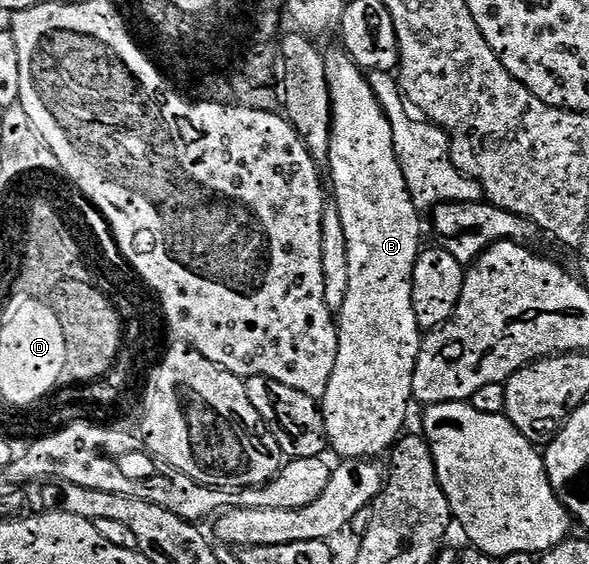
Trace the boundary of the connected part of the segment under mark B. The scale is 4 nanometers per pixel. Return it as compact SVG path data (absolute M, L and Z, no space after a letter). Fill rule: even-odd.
M344 50L328 52L324 62L326 78L331 84L332 103L331 140L326 164L332 167L330 188L336 191L334 205L340 211L342 229L345 230L349 286L345 304L338 313L340 337L334 374L330 374L330 386L326 386L326 394L319 405L331 451L336 451L337 457L346 460L380 458L400 439L408 420L408 407L414 404L412 387L416 360L420 357L422 329L415 314L412 279L422 251L422 212L412 201L403 168L396 156L394 127L388 121L375 90L364 81L365 73Z

